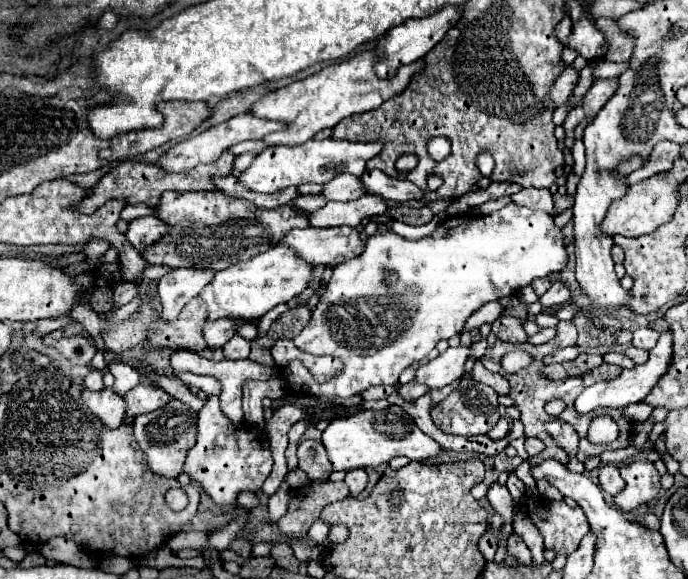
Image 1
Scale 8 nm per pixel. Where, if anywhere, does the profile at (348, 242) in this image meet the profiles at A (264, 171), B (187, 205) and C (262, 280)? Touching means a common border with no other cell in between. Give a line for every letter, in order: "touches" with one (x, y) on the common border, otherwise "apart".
A: apart
B: touches (291, 230)
C: touches (296, 254)

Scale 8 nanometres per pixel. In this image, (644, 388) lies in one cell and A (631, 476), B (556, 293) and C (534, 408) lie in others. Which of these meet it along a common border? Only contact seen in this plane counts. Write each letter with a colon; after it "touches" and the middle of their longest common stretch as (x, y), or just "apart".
A: apart
B: apart
C: touches (585, 388)

